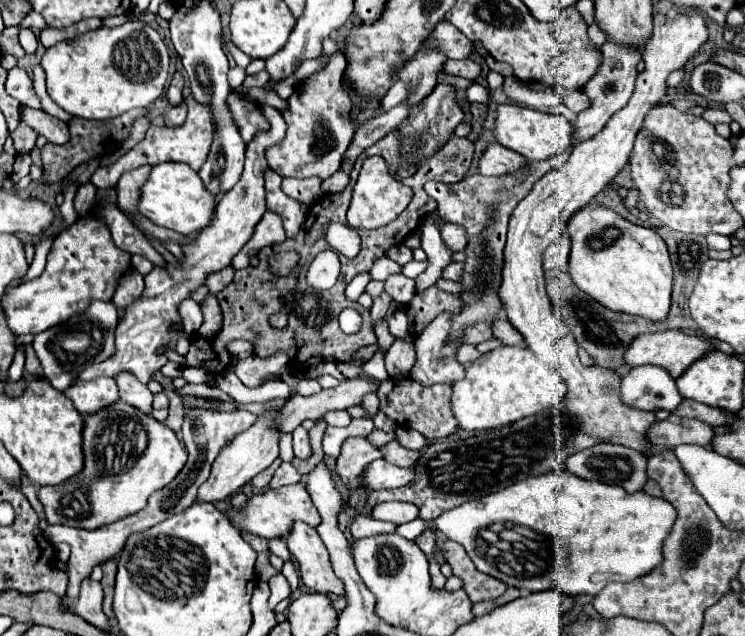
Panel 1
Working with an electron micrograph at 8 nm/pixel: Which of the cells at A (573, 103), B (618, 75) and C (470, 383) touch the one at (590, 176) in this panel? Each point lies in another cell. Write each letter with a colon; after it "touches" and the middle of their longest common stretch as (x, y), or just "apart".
A: apart
B: touches (611, 114)
C: touches (494, 428)

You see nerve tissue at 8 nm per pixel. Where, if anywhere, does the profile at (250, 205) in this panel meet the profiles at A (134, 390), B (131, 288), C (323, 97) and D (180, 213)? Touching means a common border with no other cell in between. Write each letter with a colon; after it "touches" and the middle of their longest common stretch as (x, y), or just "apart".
A: touches (132, 376)
B: touches (138, 297)
C: touches (277, 142)
D: touches (211, 220)

